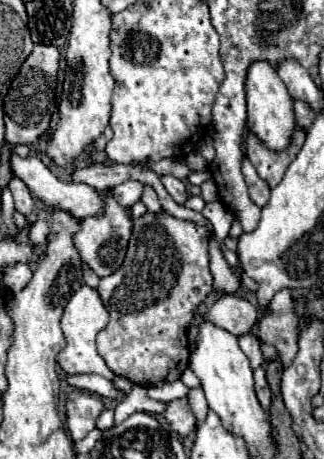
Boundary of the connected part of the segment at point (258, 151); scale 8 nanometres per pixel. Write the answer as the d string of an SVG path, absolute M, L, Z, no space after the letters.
M297 128L293 134L293 140L291 140L291 146L279 154L267 150L253 134L247 136L245 148L247 148L247 158L255 166L257 174L273 188L273 186L277 186L277 182L281 182L289 162L297 156L297 150L301 150L301 142L305 142L305 132L301 128Z

